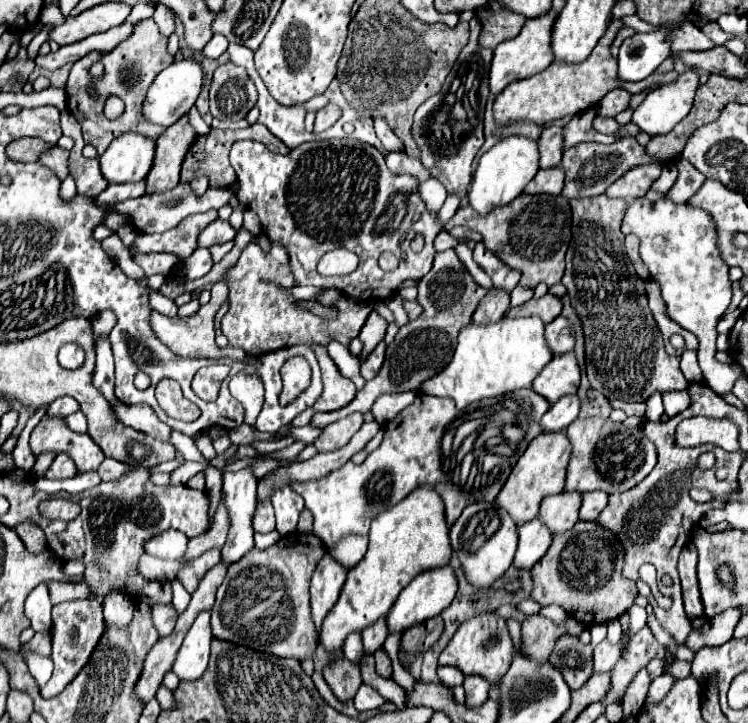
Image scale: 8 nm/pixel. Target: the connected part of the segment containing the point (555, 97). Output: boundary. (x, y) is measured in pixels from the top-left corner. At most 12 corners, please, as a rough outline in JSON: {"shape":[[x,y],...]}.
{"shape":[[608,32],[580,64],[552,62],[494,100],[502,126],[594,108],[614,88],[633,95],[676,80],[654,72],[620,82]]}

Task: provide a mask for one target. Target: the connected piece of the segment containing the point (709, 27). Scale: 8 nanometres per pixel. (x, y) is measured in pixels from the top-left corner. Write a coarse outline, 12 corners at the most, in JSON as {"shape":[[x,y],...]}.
{"shape":[[706,22],[702,30],[716,44],[732,38],[716,22]]}

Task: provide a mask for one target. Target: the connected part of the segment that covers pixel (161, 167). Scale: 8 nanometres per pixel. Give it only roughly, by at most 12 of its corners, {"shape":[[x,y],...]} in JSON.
{"shape":[[182,116],[156,140],[148,192],[176,188],[180,164],[196,140]]}

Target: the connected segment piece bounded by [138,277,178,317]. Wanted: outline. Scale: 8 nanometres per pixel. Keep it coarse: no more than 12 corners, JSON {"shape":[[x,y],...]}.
{"shape":[[147,277],[138,284],[149,293],[151,307],[168,317],[177,315],[174,301],[147,286]]}

